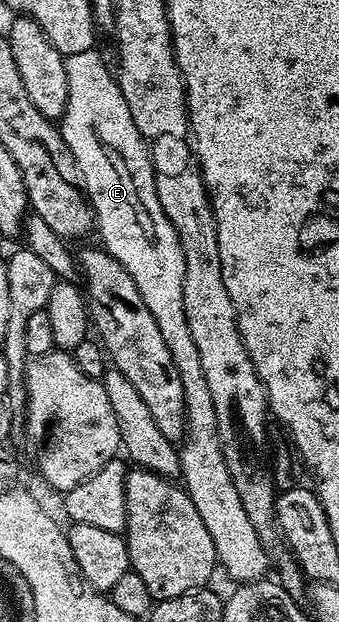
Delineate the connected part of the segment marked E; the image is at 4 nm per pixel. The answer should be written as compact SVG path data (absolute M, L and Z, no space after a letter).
M90 48L86 51L78 51L78 55L70 55L64 58L66 86L69 87L69 95L66 99L62 124L59 126L60 134L66 139L66 147L70 147L70 151L78 163L80 178L84 180L84 192L88 200L91 201L92 209L96 213L96 229L98 230L98 234L100 233L101 239L104 240L101 241L103 248L108 250L111 257L118 259L118 263L122 263L122 267L126 267L126 271L130 271L130 275L138 287L138 295L142 295L143 301L146 302L146 307L150 307L150 315L154 315L154 323L158 323L158 331L162 331L162 339L166 339L166 347L170 347L170 359L174 359L174 367L178 367L178 379L182 379L182 395L184 396L184 439L178 449L180 454L180 477L182 478L183 488L187 489L194 507L198 507L198 515L202 515L202 523L206 523L206 531L210 531L210 539L214 539L216 556L222 569L225 569L233 577L233 582L258 581L267 574L264 573L267 569L269 572L270 558L268 552L265 551L258 539L258 531L254 531L254 526L250 523L249 516L246 515L246 507L242 507L242 499L238 495L238 487L234 487L232 472L226 467L226 459L224 458L222 443L218 435L218 414L214 411L214 398L210 395L210 386L206 383L206 371L202 371L202 358L198 356L198 347L194 343L194 339L190 336L190 326L186 324L186 307L182 303L182 279L186 275L186 259L182 255L182 243L178 239L178 235L174 231L170 219L166 219L166 211L162 211L162 203L158 203L158 191L154 187L156 176L152 170L152 157L148 153L148 142L144 140L144 136L138 131L138 127L134 127L134 118L130 115L130 107L126 107L126 99L120 90L120 83L117 76L113 73L113 70L112 73L108 70L107 65L96 52L95 48Z

